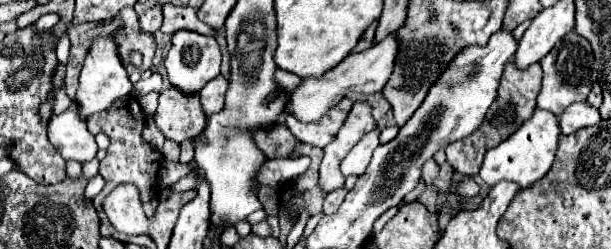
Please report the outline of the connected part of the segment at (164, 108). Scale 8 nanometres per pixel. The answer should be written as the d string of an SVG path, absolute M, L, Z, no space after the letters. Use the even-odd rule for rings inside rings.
M171 86L161 92L153 120L165 138L175 142L201 134L207 124L207 116L203 116L203 108L199 104L199 92L195 92L195 96L183 96L179 88Z

